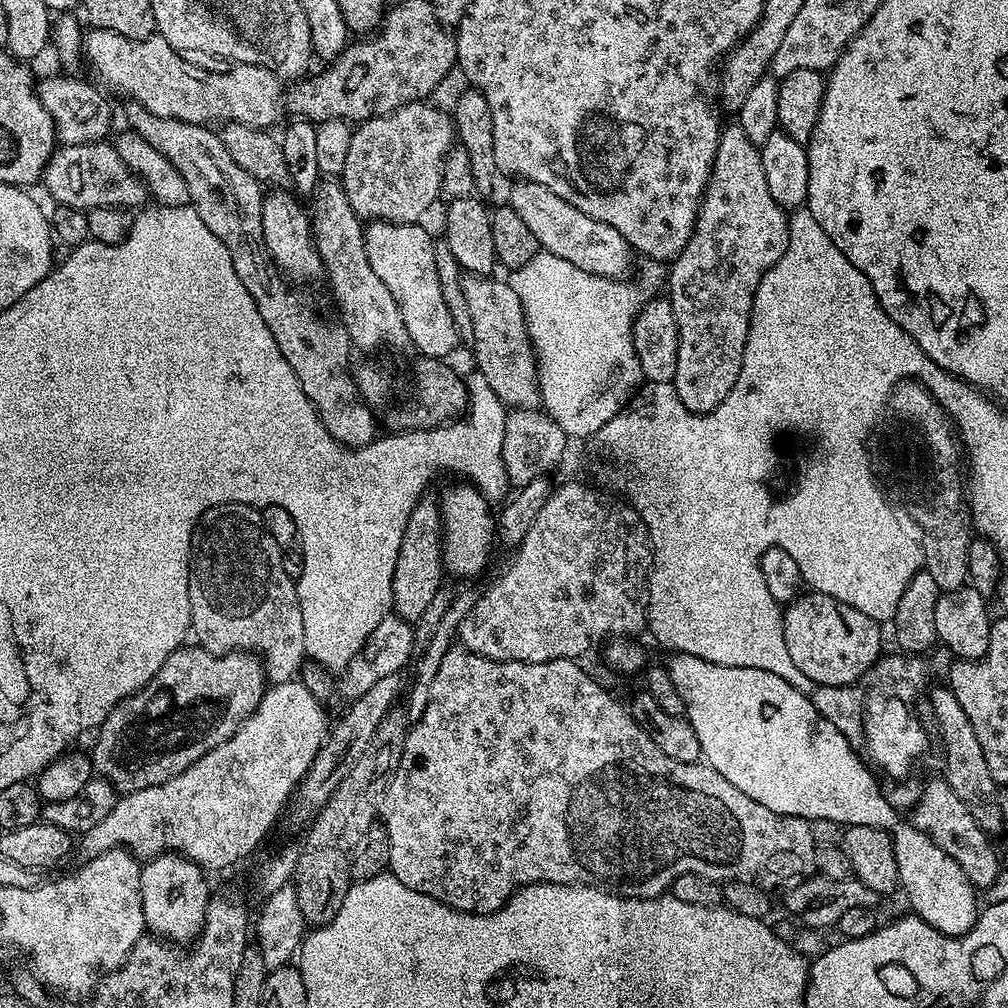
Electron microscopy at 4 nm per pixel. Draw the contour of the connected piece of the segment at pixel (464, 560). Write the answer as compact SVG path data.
M460 482L464 484L456 484L453 486L452 489L450 489L444 497L439 497L438 503L440 505L440 518L444 522L444 566L445 569L449 573L452 572L456 576L476 576L479 574L480 571L483 570L484 567L488 564L488 559L492 556L492 543L496 540L496 532L498 533L498 524L497 521L494 519L494 512L492 516L492 508L493 505L490 503L490 501L485 498L483 493L480 492L479 488L473 486L471 483L468 482Z

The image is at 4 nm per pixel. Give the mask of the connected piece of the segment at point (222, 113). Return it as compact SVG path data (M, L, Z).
M92 28L84 38L84 56L86 64L97 76L95 79L109 93L129 96L129 101L141 104L150 110L150 114L158 114L158 118L174 118L205 126L242 122L251 128L272 130L276 123L281 123L280 116L285 115L286 88L280 85L283 84L281 77L253 64L233 63L225 67L228 68L225 72L199 68L159 34L144 40L131 40L122 34L114 34L114 30Z

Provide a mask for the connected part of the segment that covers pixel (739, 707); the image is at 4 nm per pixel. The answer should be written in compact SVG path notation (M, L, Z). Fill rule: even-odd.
M681 652L669 655L667 658L669 659L666 660L668 673L684 703L684 716L694 726L694 734L698 734L700 755L711 768L718 770L718 774L722 774L722 778L726 778L726 782L730 782L730 786L738 786L738 790L742 790L742 794L746 794L746 798L754 798L754 802L762 802L762 806L766 806L766 810L774 810L780 816L800 816L807 821L829 819L830 822L841 826L857 824L858 826L874 826L886 830L890 833L894 842L894 858L898 858L900 888L902 889L902 896L904 892L909 906L912 907L909 909L921 920L925 920L930 926L934 926L934 930L938 930L947 936L961 936L976 925L978 889L970 882L970 878L966 878L966 874L962 874L962 866L958 866L958 862L954 862L954 858L950 858L950 854L946 854L946 850L942 850L942 846L938 846L933 840L926 838L926 834L922 834L922 830L918 830L907 819L900 820L899 814L892 809L891 802L884 797L879 782L872 777L871 770L860 761L861 753L852 748L850 742L846 742L846 738L842 738L842 734L838 730L838 726L834 726L834 722L830 722L826 718L822 718L822 714L818 714L811 695L807 691L799 692L792 680L778 678L778 674L770 674L770 670L722 666L714 662L706 662L702 658L694 658L692 654L682 654Z

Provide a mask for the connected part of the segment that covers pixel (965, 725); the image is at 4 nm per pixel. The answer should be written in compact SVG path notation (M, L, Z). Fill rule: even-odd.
M941 686L928 696L928 708L932 711L932 720L940 731L940 744L944 747L944 772L942 779L962 798L962 803L970 814L974 814L974 822L982 826L989 834L997 834L1004 828L1006 817L1002 814L1001 789L998 787L994 774L990 774L990 766L986 766L986 754L982 754L982 745L974 735L974 726L970 726L970 718L966 718L966 710L954 698L951 688Z

